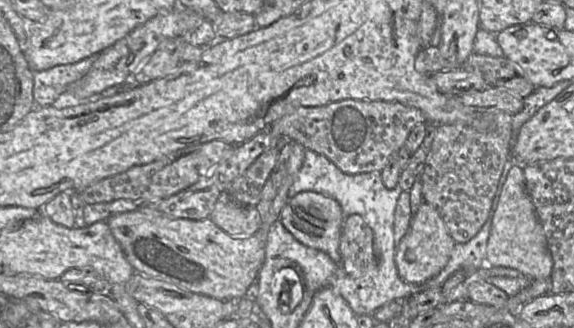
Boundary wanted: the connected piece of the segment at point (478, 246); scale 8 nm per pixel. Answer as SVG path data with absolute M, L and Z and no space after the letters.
M490 211L487 221L475 237L467 243L455 244L447 265L439 275L419 285L424 285L424 289L440 287L458 270L471 272L481 268L486 262L487 243L494 211Z

